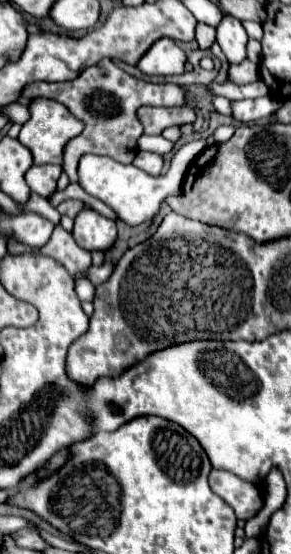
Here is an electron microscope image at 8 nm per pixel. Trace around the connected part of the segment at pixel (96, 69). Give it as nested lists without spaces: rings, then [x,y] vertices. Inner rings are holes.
[[[103,59],[101,63],[85,69],[77,79],[65,81],[65,83],[43,83],[35,81],[23,89],[23,97],[45,97],[63,103],[77,119],[85,123],[85,129],[81,135],[73,137],[69,145],[65,147],[65,161],[63,169],[69,175],[71,183],[77,183],[77,163],[83,155],[107,155],[119,163],[131,163],[133,155],[137,153],[137,139],[143,133],[143,125],[137,121],[135,111],[143,105],[151,107],[177,107],[185,103],[183,89],[171,83],[165,85],[153,85],[145,83],[141,79],[135,79],[121,71],[117,65],[113,65],[111,59]]]

